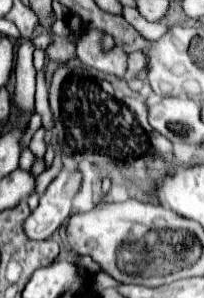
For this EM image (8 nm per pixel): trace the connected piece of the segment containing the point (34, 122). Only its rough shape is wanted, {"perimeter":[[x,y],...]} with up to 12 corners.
{"perimeter":[[39,113],[29,119],[27,131],[21,141],[24,149],[29,146],[35,131],[41,127]]}

